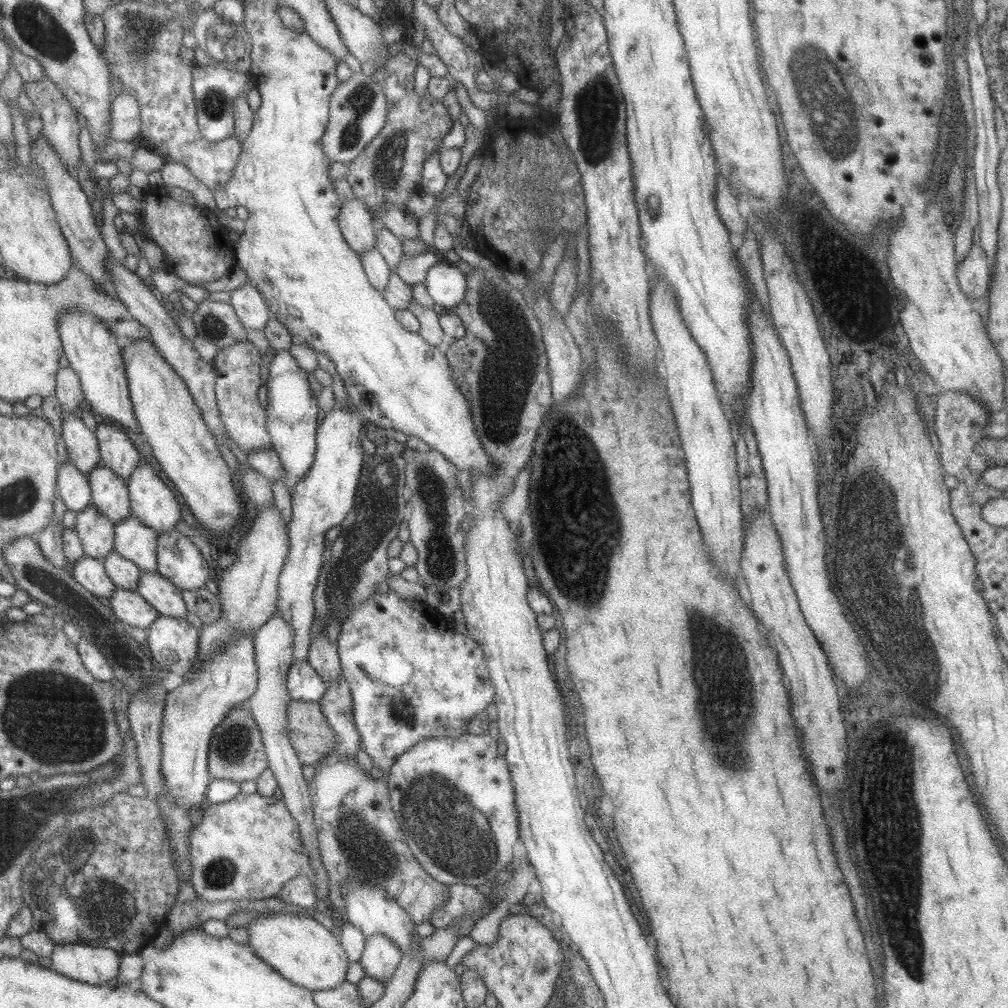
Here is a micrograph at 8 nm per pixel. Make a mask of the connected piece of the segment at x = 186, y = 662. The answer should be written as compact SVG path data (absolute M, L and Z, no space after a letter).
M160 615L146 632L148 647L158 668L185 677L198 664L202 631L193 626L188 617Z

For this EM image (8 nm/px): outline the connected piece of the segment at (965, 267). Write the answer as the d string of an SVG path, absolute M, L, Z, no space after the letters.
M979 244L970 246L961 264L956 266L956 279L959 291L971 301L985 299L989 290L990 263Z

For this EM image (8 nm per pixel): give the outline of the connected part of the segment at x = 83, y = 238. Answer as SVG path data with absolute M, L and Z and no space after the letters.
M42 131L38 135L33 135L31 146L34 148L35 158L42 166L42 173L45 175L48 187L52 196L53 206L58 214L59 224L62 227L67 241L71 246L71 253L74 256L74 267L77 267L89 275L96 284L101 284L101 291L117 299L116 290L113 288L107 272L107 259L110 258L109 248L103 240L101 228L97 224L96 214L93 213L91 203L87 194L83 192L79 180L69 171L69 166L62 161L58 151L50 143L49 138L45 138Z

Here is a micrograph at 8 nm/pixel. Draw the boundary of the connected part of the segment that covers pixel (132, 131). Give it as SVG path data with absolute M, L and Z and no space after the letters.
M136 92L121 93L112 101L110 134L115 140L131 142L142 130L142 105Z

